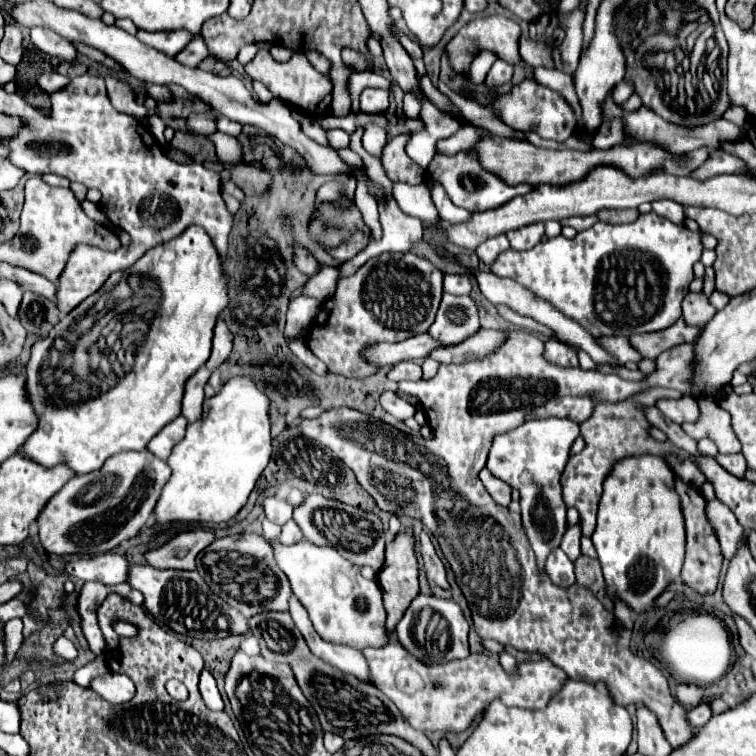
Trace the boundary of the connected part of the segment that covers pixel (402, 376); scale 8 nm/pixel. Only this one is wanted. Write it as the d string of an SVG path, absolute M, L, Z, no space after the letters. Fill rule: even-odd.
M399 362L391 368L387 378L393 382L401 382L401 380L415 380L417 382L423 378L423 370L417 362Z

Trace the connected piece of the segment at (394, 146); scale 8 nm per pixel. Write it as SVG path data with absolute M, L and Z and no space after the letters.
M409 132L393 136L383 150L381 162L391 180L401 180L407 184L421 184L425 180L425 170L407 156L405 152L407 142L409 142Z

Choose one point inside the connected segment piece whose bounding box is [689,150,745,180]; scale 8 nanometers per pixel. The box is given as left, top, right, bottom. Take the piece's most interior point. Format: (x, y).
(719, 162)

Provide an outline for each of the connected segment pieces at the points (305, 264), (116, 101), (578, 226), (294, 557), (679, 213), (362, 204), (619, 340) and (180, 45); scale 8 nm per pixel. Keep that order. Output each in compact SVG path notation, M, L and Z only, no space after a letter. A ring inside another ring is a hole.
M295 248L293 250L293 264L305 274L305 276L309 276L309 278L313 278L317 272L319 272L319 264L317 264L317 260L315 260L315 256L307 250L307 248Z
M107 76L107 90L109 90L111 104L119 112L125 112L125 114L131 114L131 116L137 116L137 118L143 118L147 114L147 108L143 108L135 102L133 92L121 80L113 80L111 76Z
M575 216L575 218L567 218L567 220L561 220L561 226L571 226L575 230L587 230L591 228L593 224L597 222L597 216Z
M307 540L283 546L273 542L277 564L289 576L293 594L309 612L317 634L327 642L347 644L353 648L381 648L387 644L385 634L385 608L381 600L381 586L375 580L361 576L361 568L345 560L333 548L315 546ZM341 574L341 578L337 578ZM339 584L345 584L343 588Z
M655 200L653 204L653 212L657 212L659 216L665 216L669 220L673 220L675 224L683 224L683 210L681 210L681 204L673 202L673 200Z
M358 182L354 203L360 210L364 223L371 231L371 237L379 240L382 237L382 227L379 222L379 212L376 200L369 194L367 186L364 182Z
M601 336L599 342L601 342L601 348L605 348L605 352L615 356L615 360L619 364L625 364L629 360L637 362L641 358L641 356L637 356L637 352L633 352L627 336Z
M139 30L139 32L137 32L137 38L139 38L143 44L165 52L167 56L177 56L177 54L195 38L195 34L185 32L185 30L165 30L165 32Z

